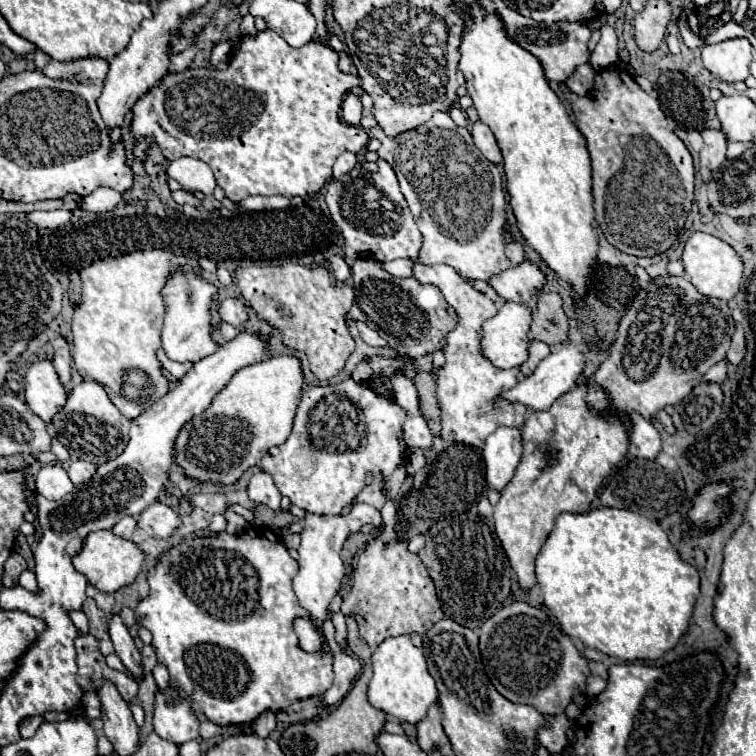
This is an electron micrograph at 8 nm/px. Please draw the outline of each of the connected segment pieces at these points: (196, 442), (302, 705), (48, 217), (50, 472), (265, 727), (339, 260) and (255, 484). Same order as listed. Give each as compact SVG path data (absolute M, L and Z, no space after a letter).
M270 357L236 371L228 385L216 393L212 405L180 429L174 443L174 463L198 485L234 485L270 447L288 439L300 393L302 371L296 357Z
M314 697L314 699L308 699L308 701L296 701L288 709L280 711L278 719L282 723L296 723L296 721L312 719L312 717L324 713L324 711L326 711L326 707L320 707L320 697Z
M58 209L58 211L32 211L26 213L26 219L30 219L36 227L46 227L46 229L58 229L66 225L72 219L72 211Z
M46 465L40 469L40 473L36 477L36 491L50 501L58 501L58 499L66 497L72 489L74 489L74 485L62 467Z
M266 711L254 723L252 726L255 730L255 734L258 737L266 738L269 734L276 729L277 719L275 713Z
M332 255L330 265L332 265L332 269L334 269L334 277L336 277L338 283L344 283L344 281L350 277L350 267L346 265L346 261L344 261L342 255Z
M256 471L248 481L248 497L254 503L262 503L270 509L280 509L280 491L276 489L272 477L264 471Z

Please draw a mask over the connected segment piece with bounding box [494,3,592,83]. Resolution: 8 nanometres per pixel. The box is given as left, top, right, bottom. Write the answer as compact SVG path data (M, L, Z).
M504 3L496 5L494 7L494 13L500 17L500 21L504 23L504 29L506 29L506 35L510 41L518 43L522 49L530 51L540 63L542 63L542 69L544 69L544 75L548 81L564 81L566 77L572 75L574 67L576 65L582 65L582 63L588 63L588 39L592 35L592 31L582 25L582 23L556 23L556 29L544 25L544 23L536 23L524 15L520 15L518 11L506 7Z

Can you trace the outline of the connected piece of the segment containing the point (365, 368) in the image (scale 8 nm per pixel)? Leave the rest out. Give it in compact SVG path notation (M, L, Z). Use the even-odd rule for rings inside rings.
M361 362L354 369L351 377L357 383L368 383L373 379L372 375L374 375L374 373L371 368L365 362Z

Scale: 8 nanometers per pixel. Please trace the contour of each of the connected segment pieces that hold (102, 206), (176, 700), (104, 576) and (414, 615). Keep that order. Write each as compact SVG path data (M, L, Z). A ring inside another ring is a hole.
M98 187L92 191L88 197L82 199L82 209L92 211L92 213L106 213L112 211L118 203L122 201L122 195L110 187Z
M168 687L164 693L156 693L154 731L162 739L176 745L198 737L198 719L194 717L184 693L172 687Z
M92 531L82 543L82 549L72 557L72 565L78 573L86 575L86 579L102 593L114 593L120 587L132 583L140 571L144 561L142 551L126 539L112 535L112 531Z
M388 525L382 535L360 553L352 577L352 589L342 603L342 613L352 615L358 621L360 635L370 649L376 649L388 637L408 633L424 635L444 617L428 571L418 555L406 551L406 543L396 539L392 525Z

